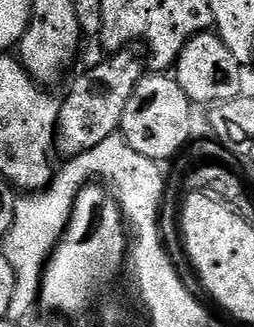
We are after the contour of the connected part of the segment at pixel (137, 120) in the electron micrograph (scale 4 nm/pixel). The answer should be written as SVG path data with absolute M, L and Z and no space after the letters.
M144 74L134 86L133 94L122 113L119 135L124 137L125 142L134 146L138 154L157 162L165 162L171 156L183 153L188 145L197 140L207 140L210 136L208 126L208 112L201 105L193 104L192 99L178 86L175 75L172 74Z

